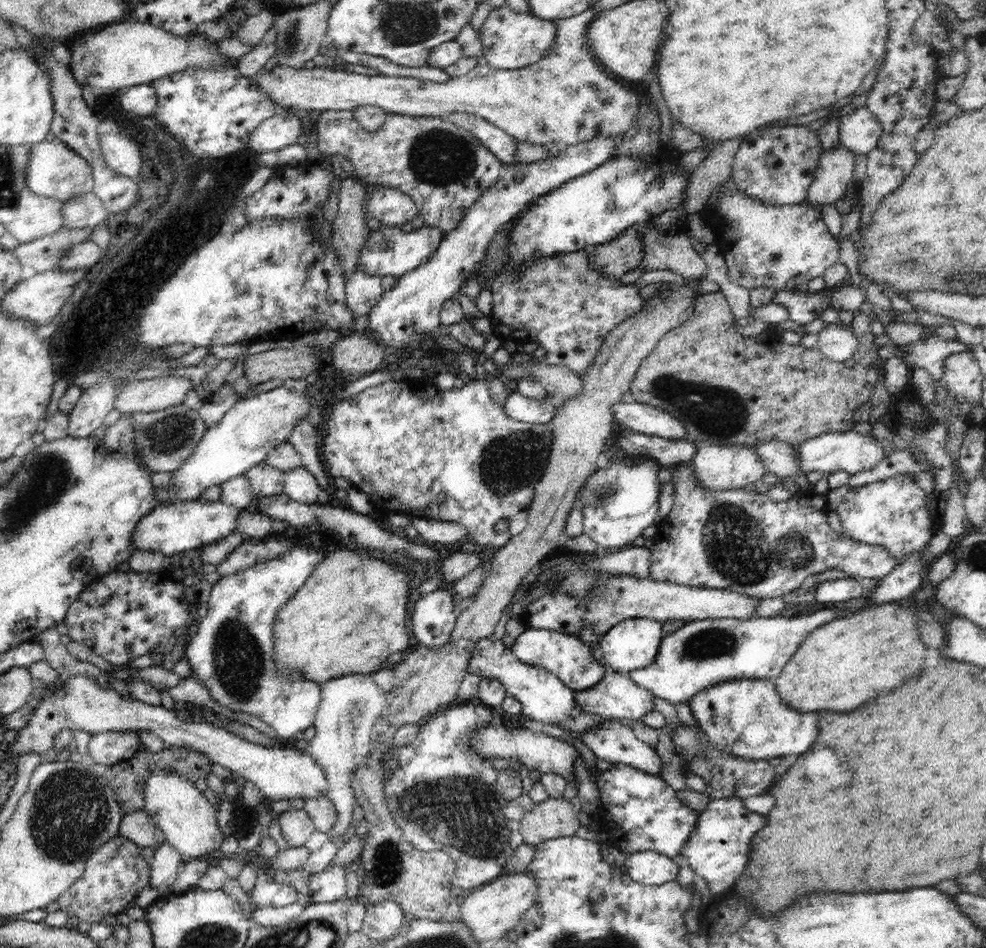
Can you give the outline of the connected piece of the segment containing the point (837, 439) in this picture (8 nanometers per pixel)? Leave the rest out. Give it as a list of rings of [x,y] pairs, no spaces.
[[[850,429],[846,432],[824,433],[816,438],[806,439],[797,446],[797,463],[799,469],[796,476],[804,476],[808,472],[838,472],[844,471],[854,474],[862,470],[870,470],[884,458],[884,448],[872,434],[864,435]]]

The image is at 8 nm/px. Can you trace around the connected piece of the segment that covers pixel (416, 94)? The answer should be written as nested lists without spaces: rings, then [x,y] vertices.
[[[588,9],[570,18],[556,18],[556,40],[544,58],[532,66],[524,66],[518,70],[500,70],[488,63],[475,66],[462,76],[452,77],[448,82],[437,83],[420,80],[413,76],[391,77],[384,75],[368,76],[343,68],[292,68],[288,66],[274,67],[271,70],[261,70],[256,78],[260,92],[276,106],[287,110],[296,109],[320,110],[354,110],[359,106],[378,106],[387,113],[430,116],[446,119],[448,113],[468,113],[498,126],[517,141],[542,145],[550,141],[558,141],[563,146],[575,145],[596,137],[618,137],[633,125],[635,116],[640,112],[640,96],[638,92],[629,89],[626,84],[614,79],[595,59],[591,46],[586,44],[586,30],[596,18],[597,12]]]

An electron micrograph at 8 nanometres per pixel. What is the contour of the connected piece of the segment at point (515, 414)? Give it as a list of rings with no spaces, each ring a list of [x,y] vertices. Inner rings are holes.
[[[510,393],[503,406],[505,415],[510,420],[527,422],[530,424],[550,424],[560,402],[558,396],[548,394],[544,402],[532,400],[520,393]]]

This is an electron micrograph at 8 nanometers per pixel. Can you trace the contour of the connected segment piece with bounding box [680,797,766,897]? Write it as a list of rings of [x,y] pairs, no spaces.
[[[720,798],[710,800],[699,813],[694,830],[682,848],[681,859],[692,867],[700,878],[706,880],[711,894],[715,897],[727,894],[738,876],[744,872],[750,860],[750,842],[756,832],[766,826],[766,817],[748,811],[742,798]]]

